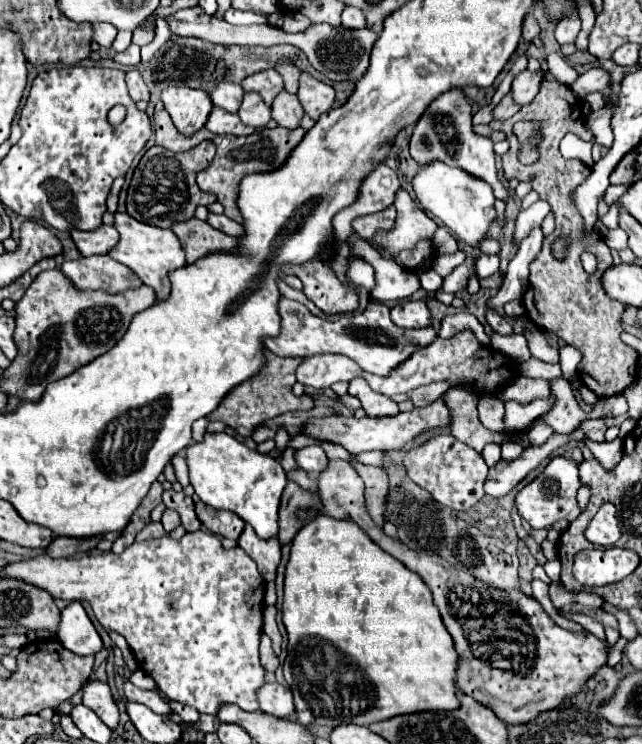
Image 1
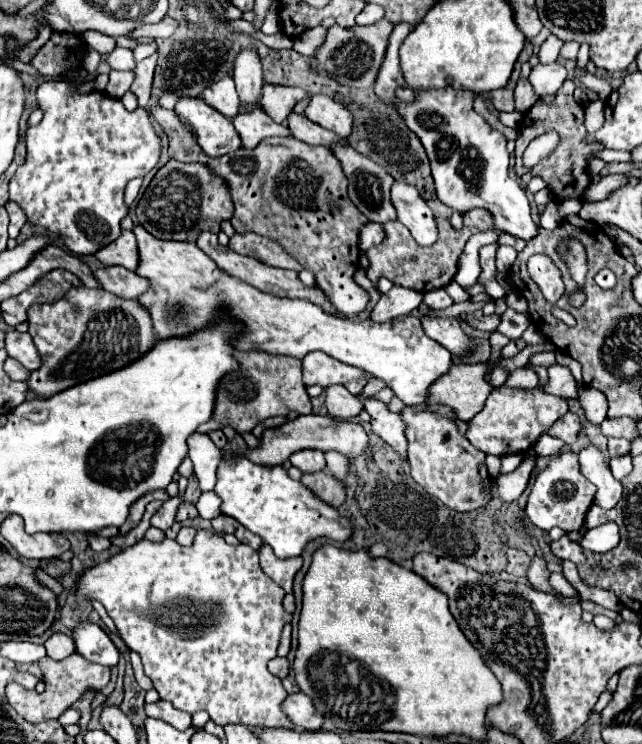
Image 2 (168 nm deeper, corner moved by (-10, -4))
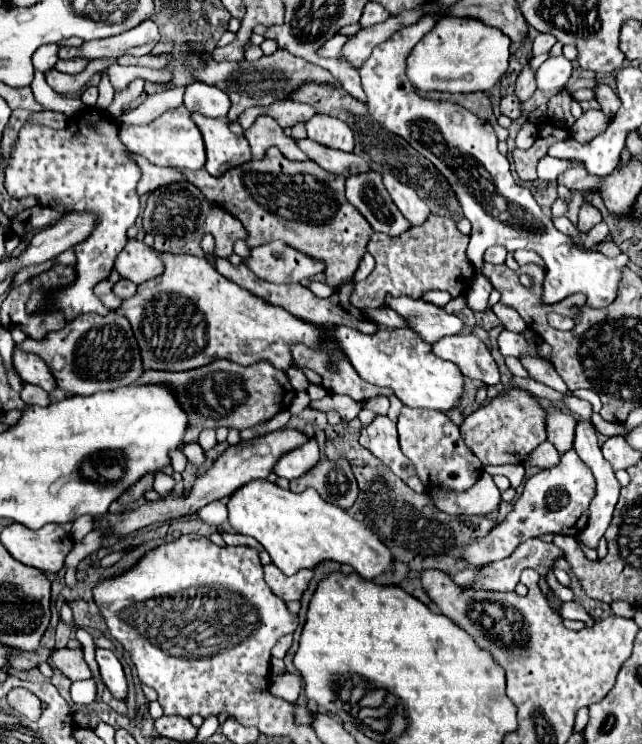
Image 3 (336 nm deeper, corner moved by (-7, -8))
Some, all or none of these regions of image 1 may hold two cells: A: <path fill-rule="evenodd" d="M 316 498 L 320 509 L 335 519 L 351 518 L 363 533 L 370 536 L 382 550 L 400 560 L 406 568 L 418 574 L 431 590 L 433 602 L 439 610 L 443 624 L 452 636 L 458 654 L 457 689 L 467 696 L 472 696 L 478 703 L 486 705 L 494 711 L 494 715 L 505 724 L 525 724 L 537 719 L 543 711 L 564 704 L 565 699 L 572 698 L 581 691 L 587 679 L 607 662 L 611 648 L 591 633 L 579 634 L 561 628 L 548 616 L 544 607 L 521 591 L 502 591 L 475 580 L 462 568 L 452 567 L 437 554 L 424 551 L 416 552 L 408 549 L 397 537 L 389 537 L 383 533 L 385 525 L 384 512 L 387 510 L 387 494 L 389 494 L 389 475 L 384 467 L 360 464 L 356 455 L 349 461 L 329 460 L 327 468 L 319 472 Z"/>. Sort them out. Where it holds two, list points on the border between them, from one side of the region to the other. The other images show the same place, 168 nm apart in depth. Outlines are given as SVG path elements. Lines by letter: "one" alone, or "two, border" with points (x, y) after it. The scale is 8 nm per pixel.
A: two, border (349, 461), (348, 463), (364, 484), (365, 510), (376, 526), (382, 531)

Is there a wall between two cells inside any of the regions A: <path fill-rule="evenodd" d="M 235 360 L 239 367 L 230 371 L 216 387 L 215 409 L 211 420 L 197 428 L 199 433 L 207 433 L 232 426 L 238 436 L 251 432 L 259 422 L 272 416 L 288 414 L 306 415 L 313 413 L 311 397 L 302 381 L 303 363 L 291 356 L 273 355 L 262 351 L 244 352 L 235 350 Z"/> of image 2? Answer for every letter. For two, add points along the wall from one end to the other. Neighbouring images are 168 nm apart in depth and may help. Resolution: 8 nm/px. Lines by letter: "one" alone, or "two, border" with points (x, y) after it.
A: one

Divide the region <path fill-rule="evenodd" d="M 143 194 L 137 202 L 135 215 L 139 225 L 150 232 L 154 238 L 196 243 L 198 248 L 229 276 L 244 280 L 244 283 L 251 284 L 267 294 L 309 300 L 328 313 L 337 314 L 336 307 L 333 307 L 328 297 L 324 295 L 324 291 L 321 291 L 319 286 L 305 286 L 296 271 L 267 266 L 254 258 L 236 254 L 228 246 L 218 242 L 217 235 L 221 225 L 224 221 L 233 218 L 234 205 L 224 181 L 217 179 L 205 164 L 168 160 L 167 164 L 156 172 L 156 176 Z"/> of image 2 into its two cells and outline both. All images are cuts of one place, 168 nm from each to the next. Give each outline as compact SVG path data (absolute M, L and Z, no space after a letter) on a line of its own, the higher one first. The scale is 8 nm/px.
M168 160L143 194L135 215L139 225L159 240L195 243L204 231L218 235L223 222L233 218L234 205L228 188L205 164Z
M209 231L200 233L200 237L195 243L202 252L206 253L206 255L208 255L213 262L216 262L218 267L224 270L229 276L235 276L239 280L244 280L244 283L251 284L253 287L267 294L285 298L309 300L312 304L316 304L316 306L320 306L320 308L328 311L328 313L337 314L336 307L333 307L328 297L324 295L324 291L321 291L319 286L305 286L299 278L299 273L296 271L274 268L254 258L236 254L236 252L228 246L224 246L218 242L217 234Z

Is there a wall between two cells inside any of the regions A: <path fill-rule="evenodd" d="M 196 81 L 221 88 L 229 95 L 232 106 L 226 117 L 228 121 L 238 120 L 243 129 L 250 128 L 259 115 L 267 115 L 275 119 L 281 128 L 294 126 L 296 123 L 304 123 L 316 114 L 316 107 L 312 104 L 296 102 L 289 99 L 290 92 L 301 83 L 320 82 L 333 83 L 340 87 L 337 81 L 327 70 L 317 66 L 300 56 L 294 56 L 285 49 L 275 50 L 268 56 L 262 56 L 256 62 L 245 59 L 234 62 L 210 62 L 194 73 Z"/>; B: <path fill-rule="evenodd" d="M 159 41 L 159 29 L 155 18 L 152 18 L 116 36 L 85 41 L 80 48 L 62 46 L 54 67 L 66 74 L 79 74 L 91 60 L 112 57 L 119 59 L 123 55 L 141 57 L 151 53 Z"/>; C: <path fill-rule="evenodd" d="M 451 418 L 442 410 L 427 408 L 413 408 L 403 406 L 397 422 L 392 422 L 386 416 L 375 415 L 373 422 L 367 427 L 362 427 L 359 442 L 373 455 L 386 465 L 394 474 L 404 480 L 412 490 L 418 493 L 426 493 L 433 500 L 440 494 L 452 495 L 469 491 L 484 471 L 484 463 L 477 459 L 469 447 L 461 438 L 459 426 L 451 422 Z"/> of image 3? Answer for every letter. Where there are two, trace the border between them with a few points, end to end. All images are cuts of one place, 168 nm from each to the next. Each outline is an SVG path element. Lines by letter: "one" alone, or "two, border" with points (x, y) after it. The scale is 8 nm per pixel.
A: two, border (288, 97), (277, 99), (266, 105), (253, 105), (245, 109), (237, 119)
B: two, border (59, 58), (66, 59), (84, 56), (90, 60)
C: two, border (396, 423), (400, 450), (413, 467), (415, 475), (425, 492)

